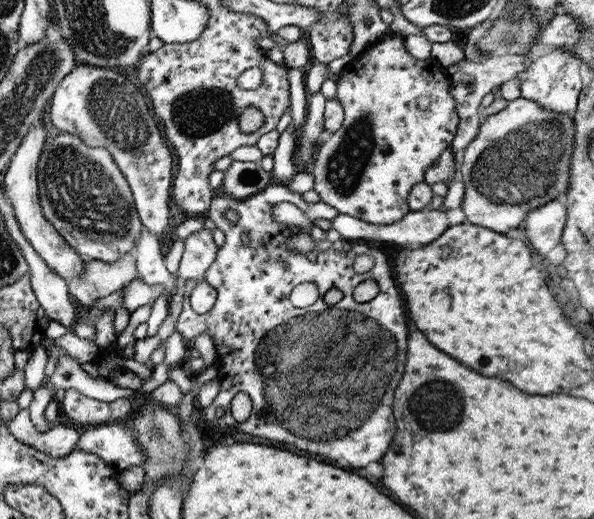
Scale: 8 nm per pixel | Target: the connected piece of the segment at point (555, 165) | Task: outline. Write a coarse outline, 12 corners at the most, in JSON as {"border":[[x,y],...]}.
{"border":[[521,96],[459,154],[465,223],[504,234],[564,194],[572,114]]}

